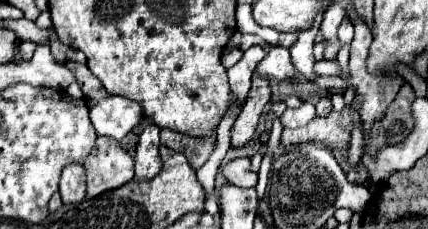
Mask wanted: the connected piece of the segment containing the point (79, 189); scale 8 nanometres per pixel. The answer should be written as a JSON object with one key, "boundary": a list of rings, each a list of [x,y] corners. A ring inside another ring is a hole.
{"boundary":[[[69,164],[61,172],[59,192],[63,204],[79,204],[85,198],[85,168],[81,164]]]}

